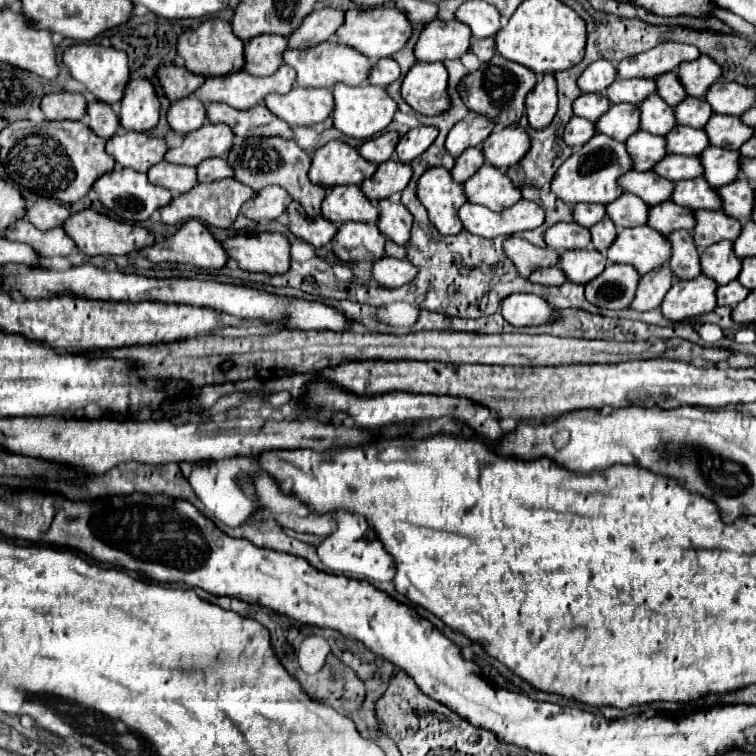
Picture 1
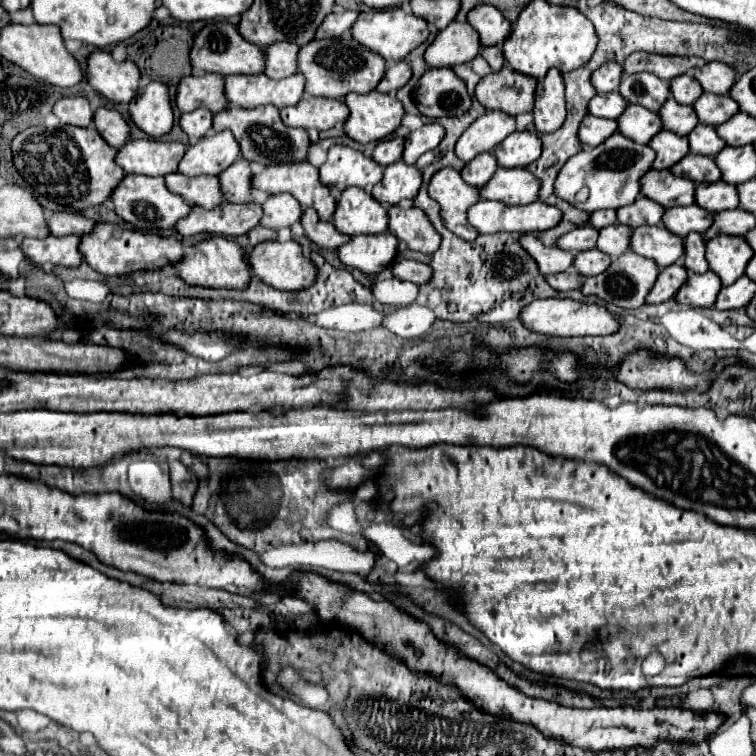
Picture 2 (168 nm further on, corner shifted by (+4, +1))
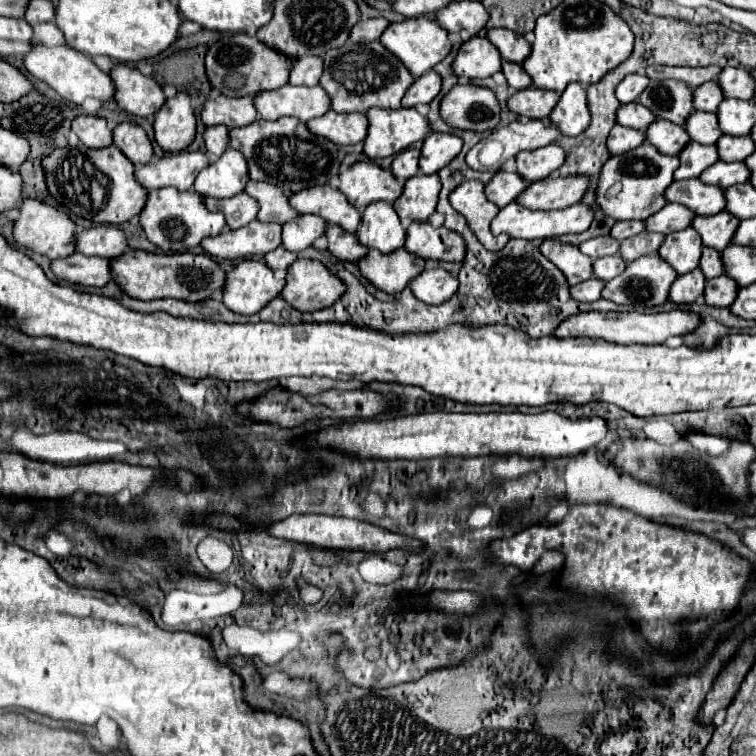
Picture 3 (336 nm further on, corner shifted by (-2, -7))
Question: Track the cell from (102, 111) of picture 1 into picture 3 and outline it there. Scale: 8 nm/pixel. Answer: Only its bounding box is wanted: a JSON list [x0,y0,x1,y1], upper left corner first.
[114,124,152,164]

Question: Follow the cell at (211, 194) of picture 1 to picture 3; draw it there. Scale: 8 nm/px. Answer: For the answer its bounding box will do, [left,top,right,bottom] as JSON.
[202,220,280,260]

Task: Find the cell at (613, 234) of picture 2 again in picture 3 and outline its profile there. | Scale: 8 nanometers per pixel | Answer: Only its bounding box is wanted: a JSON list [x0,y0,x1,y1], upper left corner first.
[620,232,664,262]

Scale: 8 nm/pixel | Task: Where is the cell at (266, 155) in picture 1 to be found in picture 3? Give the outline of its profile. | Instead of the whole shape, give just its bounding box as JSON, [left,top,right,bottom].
[288,184,360,232]

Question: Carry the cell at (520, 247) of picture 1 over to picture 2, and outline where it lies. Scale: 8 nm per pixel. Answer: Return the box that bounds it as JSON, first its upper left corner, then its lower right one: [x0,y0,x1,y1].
[520,234,574,276]

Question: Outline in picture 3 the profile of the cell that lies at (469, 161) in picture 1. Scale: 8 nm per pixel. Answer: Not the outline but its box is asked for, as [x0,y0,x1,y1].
[484,170,526,206]

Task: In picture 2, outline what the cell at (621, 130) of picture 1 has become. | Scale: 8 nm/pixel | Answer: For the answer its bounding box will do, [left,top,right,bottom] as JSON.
[618,104,664,144]

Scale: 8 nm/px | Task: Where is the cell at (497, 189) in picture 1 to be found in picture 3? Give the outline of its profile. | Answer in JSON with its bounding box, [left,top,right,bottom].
[516,176,588,210]

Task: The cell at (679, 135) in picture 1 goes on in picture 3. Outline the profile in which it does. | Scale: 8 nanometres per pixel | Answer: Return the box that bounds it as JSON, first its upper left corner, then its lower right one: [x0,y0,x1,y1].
[716,134,754,162]

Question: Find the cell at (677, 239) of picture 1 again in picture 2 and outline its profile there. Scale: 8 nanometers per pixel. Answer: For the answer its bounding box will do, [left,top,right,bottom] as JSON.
[684,232,708,274]

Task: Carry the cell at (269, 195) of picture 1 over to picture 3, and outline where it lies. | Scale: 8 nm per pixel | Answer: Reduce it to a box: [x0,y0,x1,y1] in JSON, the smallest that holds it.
[282,214,326,252]

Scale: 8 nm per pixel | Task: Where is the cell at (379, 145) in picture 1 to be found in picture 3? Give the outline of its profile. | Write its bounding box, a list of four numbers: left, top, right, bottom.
[392,148,420,184]

